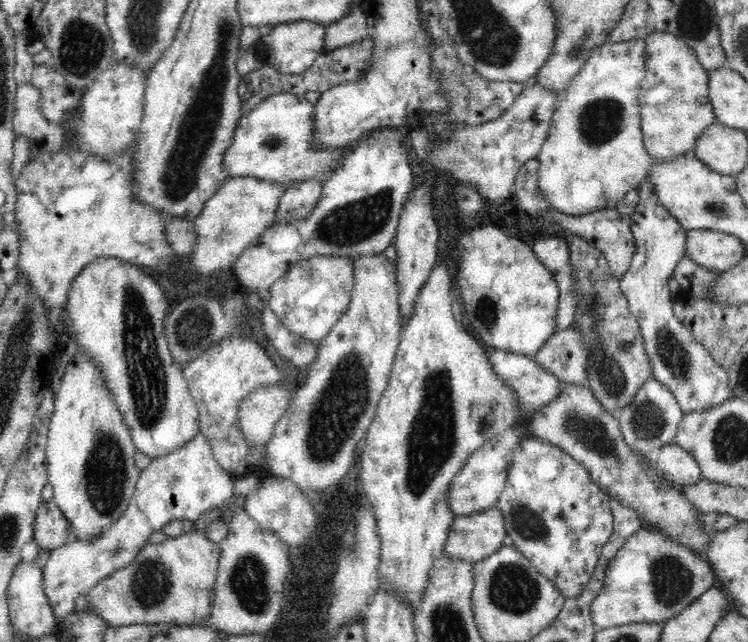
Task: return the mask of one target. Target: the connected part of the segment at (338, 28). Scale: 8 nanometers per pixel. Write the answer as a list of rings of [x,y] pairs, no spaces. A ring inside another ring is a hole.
[[[354,5],[343,17],[325,24],[325,51],[331,51],[368,37],[366,14]]]

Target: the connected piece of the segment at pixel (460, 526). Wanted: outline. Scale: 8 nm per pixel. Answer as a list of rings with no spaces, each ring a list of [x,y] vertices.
[[[497,507],[489,508],[479,513],[472,513],[466,516],[455,516],[452,526],[448,531],[448,538],[443,550],[448,559],[476,563],[493,552],[496,552],[502,545],[502,539],[507,535],[504,526],[504,517]]]

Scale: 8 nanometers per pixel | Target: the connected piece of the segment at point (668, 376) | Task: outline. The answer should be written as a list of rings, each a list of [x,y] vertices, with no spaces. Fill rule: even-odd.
[[[647,178],[640,183],[637,190],[639,203],[635,212],[629,216],[636,249],[626,274],[620,279],[620,289],[628,300],[630,313],[638,321],[638,327],[642,331],[644,351],[650,361],[653,377],[672,391],[684,414],[712,408],[732,397],[728,371],[725,367],[717,365],[704,346],[696,342],[691,333],[678,321],[674,315],[674,301],[670,298],[670,289],[668,289],[668,279],[673,276],[680,259],[685,256],[687,230],[680,226],[672,212],[660,206],[658,199],[653,195],[653,186]]]

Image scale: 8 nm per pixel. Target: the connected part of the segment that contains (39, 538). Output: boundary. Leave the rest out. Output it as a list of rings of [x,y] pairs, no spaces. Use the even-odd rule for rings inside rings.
[[[53,499],[43,501],[36,513],[33,539],[39,550],[53,551],[71,538],[70,523]]]

